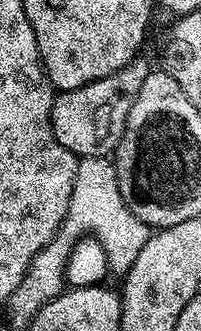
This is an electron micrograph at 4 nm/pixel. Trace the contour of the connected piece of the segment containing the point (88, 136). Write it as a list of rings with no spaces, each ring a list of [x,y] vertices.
[[[137,56],[110,76],[88,82],[82,88],[59,91],[52,100],[52,127],[58,144],[76,155],[77,159],[115,155],[124,135],[126,116],[130,116],[130,104],[134,104],[134,96],[149,73],[147,60],[144,56]]]

